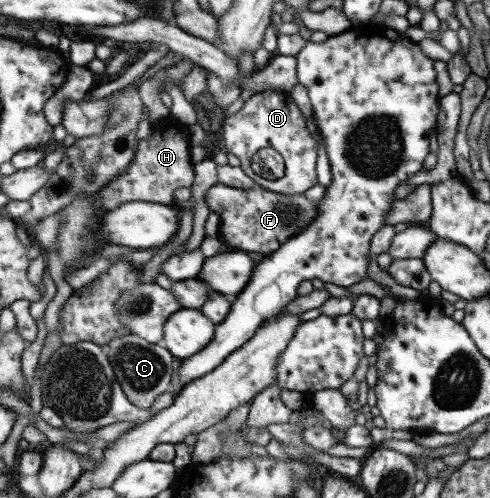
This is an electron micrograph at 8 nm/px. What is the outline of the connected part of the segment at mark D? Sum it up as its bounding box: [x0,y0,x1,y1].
[222,90,317,195]

